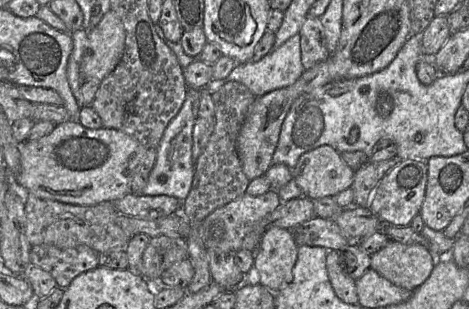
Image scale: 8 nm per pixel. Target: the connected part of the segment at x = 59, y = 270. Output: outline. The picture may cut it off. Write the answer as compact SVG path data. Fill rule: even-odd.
M42 244L31 247L30 263L50 273L57 286L66 289L76 276L99 266L98 254L86 245L60 249Z

